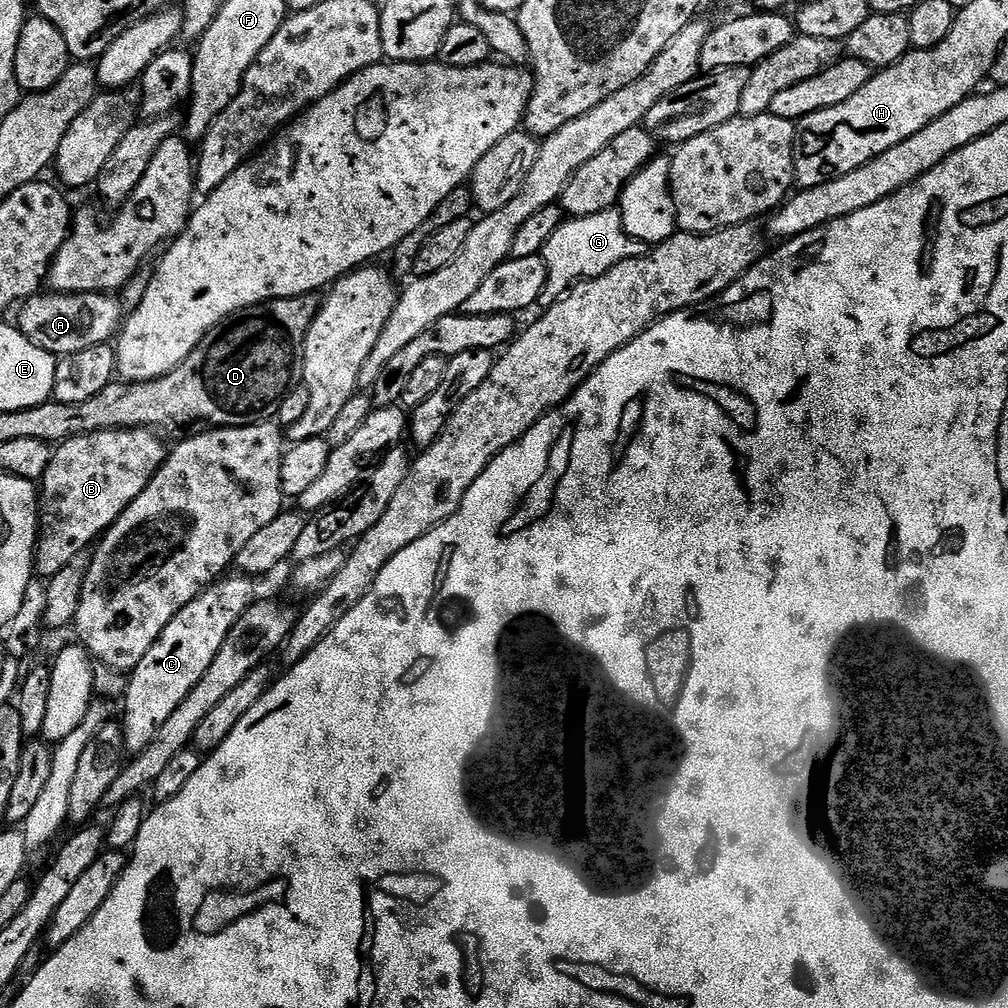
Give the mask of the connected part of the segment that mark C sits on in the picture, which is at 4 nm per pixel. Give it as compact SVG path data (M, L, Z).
M243 574L235 575L215 581L205 588L198 598L194 598L194 602L187 604L170 622L170 626L162 630L154 646L146 650L146 658L142 658L142 662L138 662L138 666L132 669L127 677L129 680L124 688L124 720L122 719L125 753L135 754L146 750L146 746L150 746L150 742L158 734L158 726L164 725L169 720L170 714L174 714L174 710L182 706L186 694L190 694L194 686L198 686L202 674L210 670L210 662L214 662L218 650L222 650L222 642L230 634L238 618L242 618L244 611L257 599L258 593L252 585L255 583Z

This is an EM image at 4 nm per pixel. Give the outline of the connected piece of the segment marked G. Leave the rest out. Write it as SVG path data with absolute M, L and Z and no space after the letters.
M616 208L565 219L558 226L558 230L550 234L550 242L546 242L542 253L548 267L548 281L540 296L539 307L546 309L554 306L561 296L565 296L581 280L598 278L606 274L606 270L618 266L618 262L641 255L641 252L640 241L629 236L622 222L622 214Z

